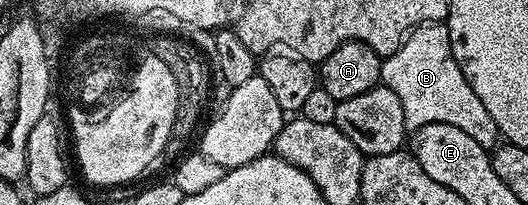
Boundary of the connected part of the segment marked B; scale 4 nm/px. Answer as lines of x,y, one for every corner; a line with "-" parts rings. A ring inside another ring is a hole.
427,21
405,34
401,46
381,62
380,84
386,85
399,98
403,107
406,130
412,131
427,123
451,123
479,143
492,150
498,144
499,134
495,119
487,115
487,107
479,103
479,95
471,91
471,83
459,71
455,55
451,55
451,35
448,24

